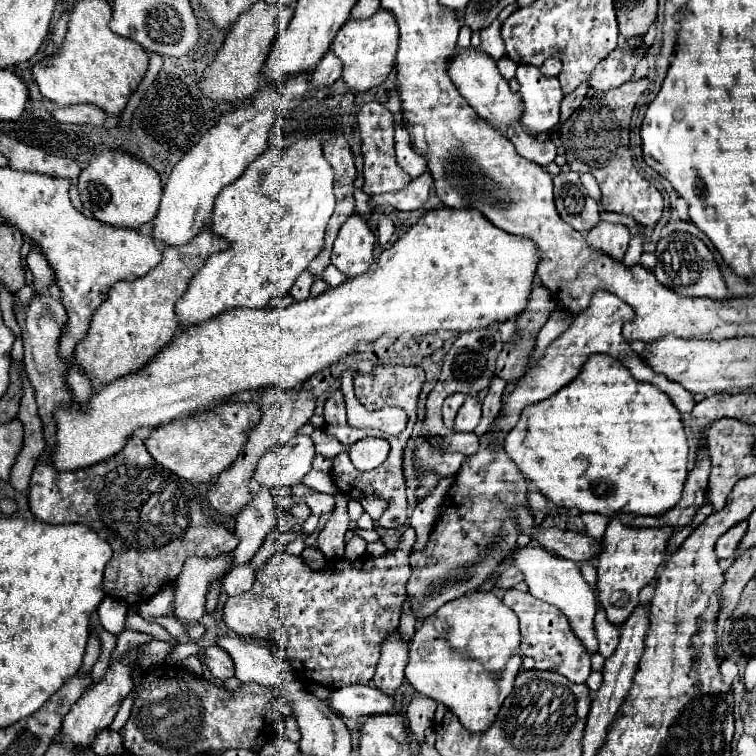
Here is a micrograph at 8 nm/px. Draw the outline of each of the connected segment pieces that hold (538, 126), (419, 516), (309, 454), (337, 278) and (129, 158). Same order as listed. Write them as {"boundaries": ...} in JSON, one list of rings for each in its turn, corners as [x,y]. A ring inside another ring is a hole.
{"boundaries":[[[[520,64],[515,79],[519,81],[519,95],[523,103],[519,123],[535,133],[553,129],[559,123],[559,103],[563,99],[557,77],[543,77],[537,67]]],[[[455,477],[443,479],[437,487],[431,489],[431,493],[429,493],[423,501],[417,503],[417,507],[415,507],[415,511],[413,511],[411,519],[409,519],[411,527],[415,527],[415,531],[417,531],[417,539],[415,539],[413,551],[419,551],[419,549],[423,549],[423,547],[427,545],[429,533],[431,533],[431,529],[433,529],[433,523],[435,523],[437,517],[439,517],[439,511],[441,511],[441,507],[443,507],[443,501],[445,501],[447,491],[451,489],[453,479],[455,479]]],[[[295,435],[259,459],[253,479],[263,487],[287,487],[299,483],[315,459],[315,443],[309,435]]],[[[329,265],[329,267],[323,271],[321,279],[323,279],[323,281],[327,281],[327,285],[331,285],[331,287],[337,287],[337,285],[341,285],[341,283],[345,281],[343,273],[339,273],[333,265]]],[[[101,149],[97,155],[93,155],[93,159],[89,159],[87,167],[81,171],[77,187],[83,207],[91,209],[95,219],[107,225],[131,229],[139,229],[143,223],[155,219],[163,195],[159,173],[131,153],[119,149]]]]}

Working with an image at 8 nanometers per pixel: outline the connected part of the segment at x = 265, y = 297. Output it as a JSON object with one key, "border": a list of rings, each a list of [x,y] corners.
{"border":[[[308,136],[288,145],[286,149],[268,147],[255,165],[249,165],[247,171],[237,181],[227,185],[215,199],[211,225],[217,235],[229,239],[231,249],[209,255],[205,265],[193,275],[187,293],[175,305],[181,325],[189,327],[203,323],[233,307],[261,309],[271,299],[289,293],[295,279],[307,269],[311,259],[323,247],[325,227],[333,209],[333,167],[325,159],[319,140]]]}

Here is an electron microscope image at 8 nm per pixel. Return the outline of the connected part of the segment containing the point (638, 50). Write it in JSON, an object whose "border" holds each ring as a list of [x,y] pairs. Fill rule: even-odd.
{"border":[[[629,37],[625,39],[607,59],[603,59],[591,79],[589,85],[595,91],[609,91],[623,83],[627,83],[633,77],[633,71],[637,63],[647,55],[643,37]]]}

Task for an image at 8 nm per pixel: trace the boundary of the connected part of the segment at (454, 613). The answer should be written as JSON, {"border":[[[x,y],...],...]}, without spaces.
{"border":[[[475,591],[445,603],[415,631],[405,677],[417,693],[445,703],[465,729],[481,733],[513,691],[519,669],[519,619],[495,593]]]}

